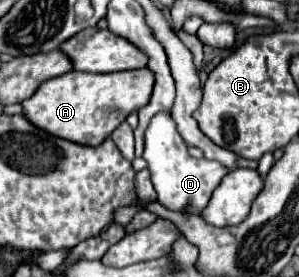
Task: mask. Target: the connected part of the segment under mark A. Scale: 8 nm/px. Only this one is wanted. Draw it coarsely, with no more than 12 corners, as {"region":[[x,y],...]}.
{"region":[[142,70],[66,72],[22,102],[36,128],[98,146],[152,94]]}

